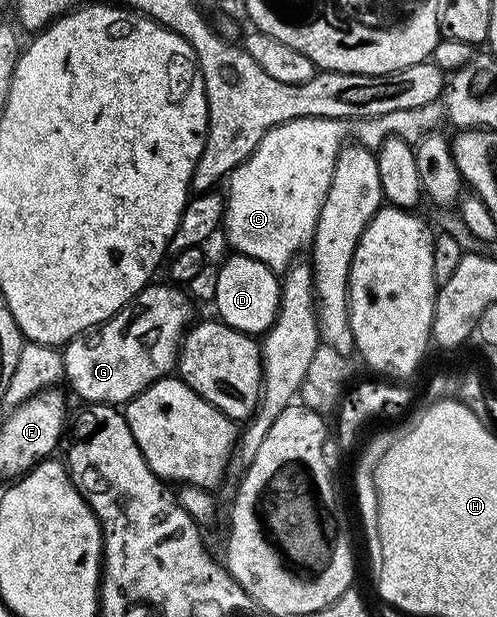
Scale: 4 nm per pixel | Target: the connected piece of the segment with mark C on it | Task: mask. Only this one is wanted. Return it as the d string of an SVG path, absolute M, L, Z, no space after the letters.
M436 101L415 109L399 110L381 117L357 119L352 122L327 118L299 118L273 127L245 162L228 173L229 194L224 197L223 233L225 232L230 246L233 247L230 249L234 253L263 262L263 266L273 272L284 273L285 269L298 259L297 252L303 251L304 248L306 251L313 243L315 226L319 222L319 210L331 186L337 151L349 137L365 148L374 150L391 136L399 136L415 144L422 136L434 131L444 118L444 107L440 101Z

